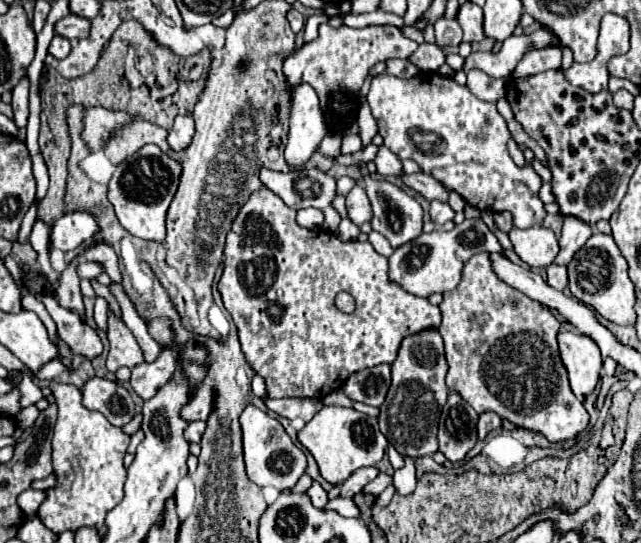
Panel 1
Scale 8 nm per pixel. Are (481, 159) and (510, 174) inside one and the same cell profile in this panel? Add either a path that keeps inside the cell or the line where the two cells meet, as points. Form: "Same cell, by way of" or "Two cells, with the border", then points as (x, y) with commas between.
Same cell, by way of (494, 163)

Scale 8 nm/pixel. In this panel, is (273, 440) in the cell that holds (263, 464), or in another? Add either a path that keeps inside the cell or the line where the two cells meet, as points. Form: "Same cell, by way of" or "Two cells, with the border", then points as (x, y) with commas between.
Same cell, by way of (261, 462)

